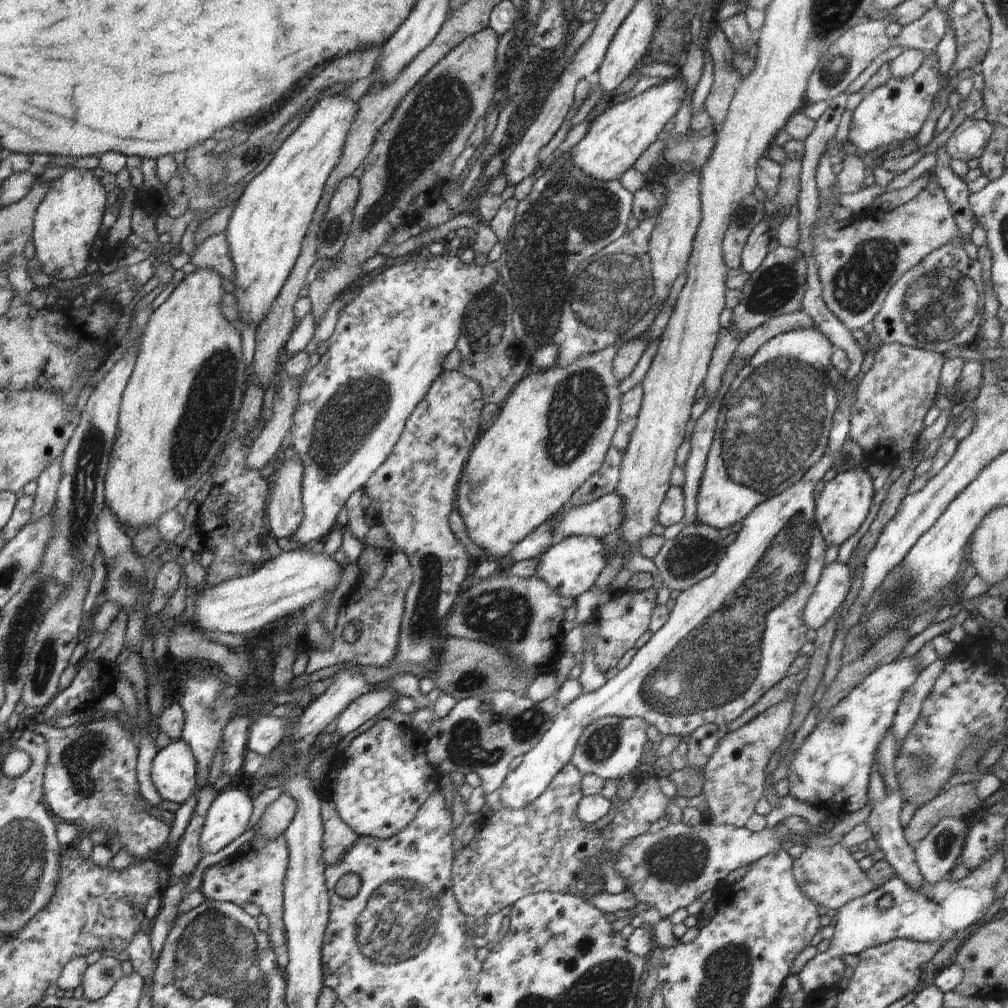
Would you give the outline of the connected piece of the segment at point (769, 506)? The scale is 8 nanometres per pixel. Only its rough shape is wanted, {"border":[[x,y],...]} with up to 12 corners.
{"border":[[816,483],[752,509],[714,572],[506,775],[536,800],[600,717],[728,725],[785,678],[825,567]]}

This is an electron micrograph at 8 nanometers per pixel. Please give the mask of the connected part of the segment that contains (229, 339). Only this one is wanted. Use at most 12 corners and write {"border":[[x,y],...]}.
{"border":[[222,276],[154,308],[105,504],[157,525],[215,466],[252,378]]}

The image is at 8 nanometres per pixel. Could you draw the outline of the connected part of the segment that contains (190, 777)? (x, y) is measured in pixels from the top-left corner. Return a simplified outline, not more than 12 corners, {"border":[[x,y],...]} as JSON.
{"border":[[181,738],[157,751],[151,779],[163,800],[195,792],[197,762]]}

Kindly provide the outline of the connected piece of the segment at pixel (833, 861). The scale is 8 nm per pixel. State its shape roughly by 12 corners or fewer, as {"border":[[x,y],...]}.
{"border":[[839,844],[793,860],[802,892],[838,910],[877,886]]}

